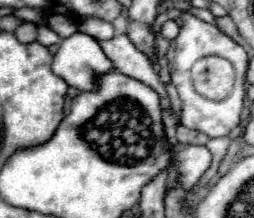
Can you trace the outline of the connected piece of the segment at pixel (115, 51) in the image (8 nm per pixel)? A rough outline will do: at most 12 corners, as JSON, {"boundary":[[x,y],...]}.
{"boundary":[[124,34],[98,40],[118,72],[144,82],[174,114],[150,60]]}

